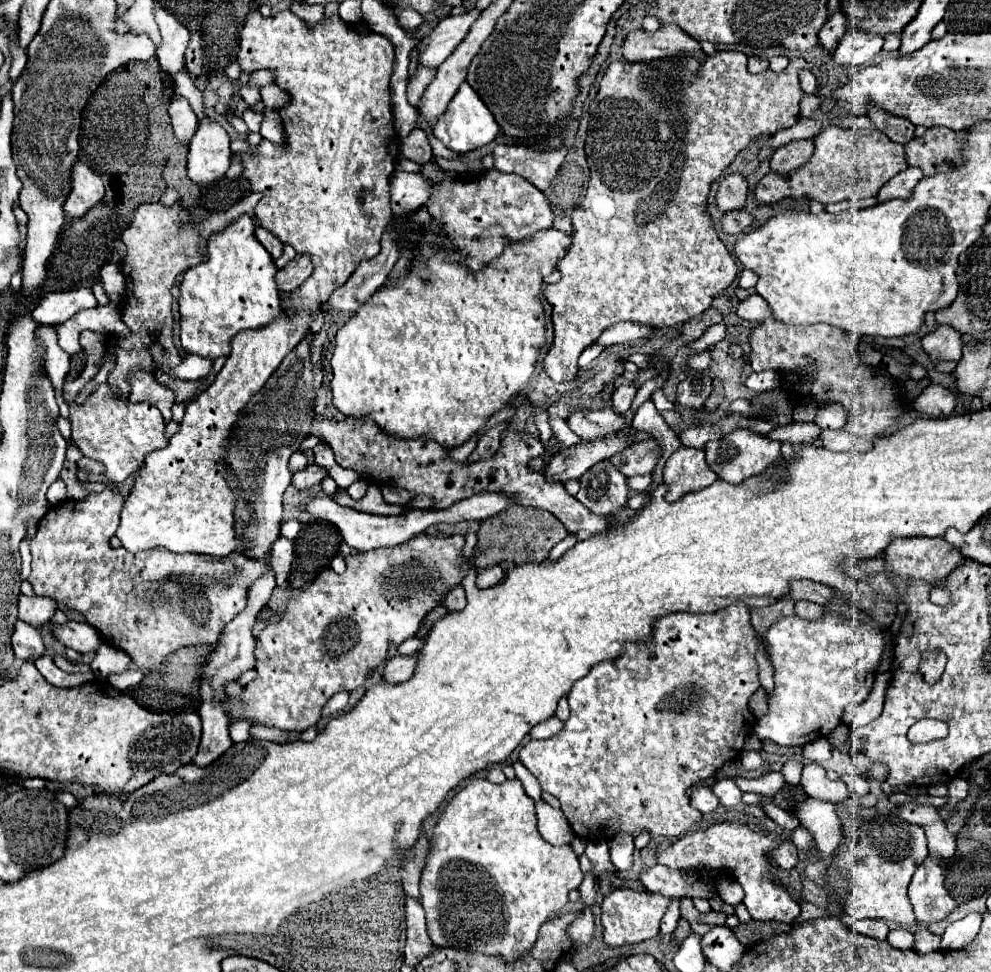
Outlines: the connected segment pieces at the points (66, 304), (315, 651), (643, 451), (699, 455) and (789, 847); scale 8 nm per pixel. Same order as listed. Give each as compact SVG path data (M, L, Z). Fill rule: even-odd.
M88 288L50 292L48 296L42 298L42 302L36 306L32 316L40 324L58 324L58 322L66 322L76 312L94 306L98 306L98 302Z
M418 534L418 538L412 538L410 542L404 542L402 546L394 546L394 548L378 548L378 550L368 550L368 552L360 552L360 554L350 554L346 556L346 572L344 574L334 574L330 568L326 568L324 572L318 574L318 578L306 588L302 590L300 594L296 594L294 598L290 598L288 606L286 606L286 612L282 614L280 622L272 624L272 626L266 626L262 630L262 634L256 638L256 672L258 672L258 678L252 680L246 688L244 688L244 694L242 694L242 700L226 700L226 706L228 706L228 712L234 720L246 720L250 718L254 724L264 724L264 726L274 726L274 728L280 728L284 732L304 732L306 728L314 726L318 720L320 720L320 712L324 708L324 704L336 694L336 692L352 692L356 688L360 688L364 684L364 680L368 678L370 670L372 668L378 668L382 666L382 662L386 662L388 658L388 644L394 642L396 646L402 644L404 640L408 640L410 636L414 636L420 628L420 622L422 618L432 610L436 608L444 598L446 594L460 586L462 584L462 578L468 574L468 570L474 566L474 554L470 558L464 558L462 556L462 546L464 546L464 536L428 536L428 534Z
M650 438L646 442L634 442L634 446L628 446L622 452L614 454L610 458L610 464L628 478L636 474L650 474L656 466L658 454L660 446L654 442L654 438Z
M680 446L664 464L664 484L668 486L668 500L678 500L684 492L694 492L710 486L718 476L706 466L704 450Z
M784 840L782 846L778 846L778 848L772 852L772 856L774 856L774 862L776 862L782 870L790 870L790 868L794 868L796 862L798 862L798 858L796 858L796 846L794 846L792 842L788 842L788 840Z

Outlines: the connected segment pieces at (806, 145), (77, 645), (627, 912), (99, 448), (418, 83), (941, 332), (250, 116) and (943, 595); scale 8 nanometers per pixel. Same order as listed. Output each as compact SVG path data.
M796 140L776 150L770 166L774 172L786 176L798 166L802 166L810 156L812 156L812 140Z
M66 622L62 626L52 626L52 624L46 624L50 628L50 632L54 634L54 638L80 652L80 654L86 654L86 652L96 652L100 646L102 646L102 636L98 630L94 630L90 624L86 622Z
M614 888L602 902L602 926L606 946L626 946L654 938L660 928L660 920L666 914L668 898L658 892L640 892L634 888Z
M102 384L90 394L84 404L70 402L70 422L72 422L72 440L80 452L88 458L94 458L106 466L106 478L110 482L124 482L130 474L138 470L146 454L166 446L164 420L156 406L148 402L132 404L114 398L114 390Z
M422 66L422 68L418 68L416 74L410 78L410 82L408 82L408 100L410 100L414 106L418 106L424 90L426 90L426 86L434 80L434 74L436 74L434 68L424 68L424 66Z
M936 328L922 338L922 348L934 364L942 360L962 360L962 336L958 334L958 330Z
M246 110L246 112L244 112L244 116L242 116L242 120L248 124L250 132L258 132L258 130L260 130L262 118L264 118L262 114L256 114L256 112L252 112L252 110Z
M934 588L930 592L930 602L938 604L938 606L946 606L950 602L950 592L946 588Z

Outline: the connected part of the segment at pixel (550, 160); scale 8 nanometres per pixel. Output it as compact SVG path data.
M496 146L492 154L496 160L494 168L520 174L536 188L546 190L566 156L566 148L532 150L526 146Z

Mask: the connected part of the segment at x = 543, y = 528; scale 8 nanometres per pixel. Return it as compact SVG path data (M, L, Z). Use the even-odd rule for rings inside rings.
M512 504L508 510L502 510L500 514L492 516L490 520L480 524L478 530L478 544L476 544L476 566L486 568L500 564L504 560L510 560L514 564L526 564L526 562L542 562L550 548L564 540L568 536L562 522L558 522L556 516L552 516L548 510L538 508L524 508L518 504ZM500 526L504 530L500 530ZM504 532L504 536L502 536Z

